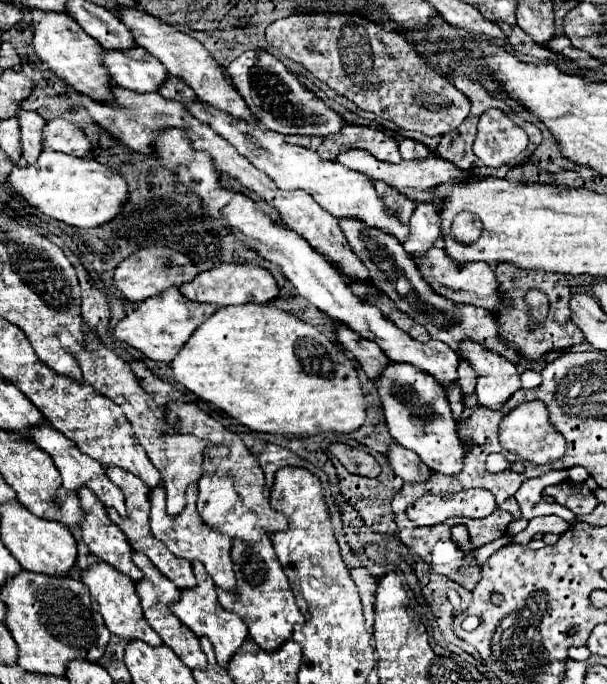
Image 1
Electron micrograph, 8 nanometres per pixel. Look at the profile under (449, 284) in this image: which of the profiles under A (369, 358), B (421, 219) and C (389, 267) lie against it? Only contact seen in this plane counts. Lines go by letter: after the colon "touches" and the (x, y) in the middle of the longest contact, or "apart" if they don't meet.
A: apart
B: touches (426, 252)
C: touches (446, 297)

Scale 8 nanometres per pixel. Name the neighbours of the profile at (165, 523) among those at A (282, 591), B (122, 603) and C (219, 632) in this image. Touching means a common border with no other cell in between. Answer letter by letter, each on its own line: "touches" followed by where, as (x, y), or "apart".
A: touches (233, 571)
B: apart
C: touches (207, 572)

